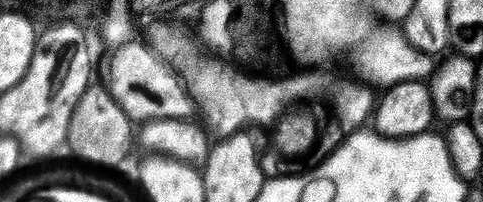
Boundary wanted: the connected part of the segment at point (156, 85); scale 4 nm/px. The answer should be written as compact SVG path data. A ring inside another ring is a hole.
M134 40L118 47L114 54L109 87L131 122L144 124L163 119L190 121L195 116L197 105L184 81L181 78L179 80L174 70L159 59L160 55L146 43L143 45Z

